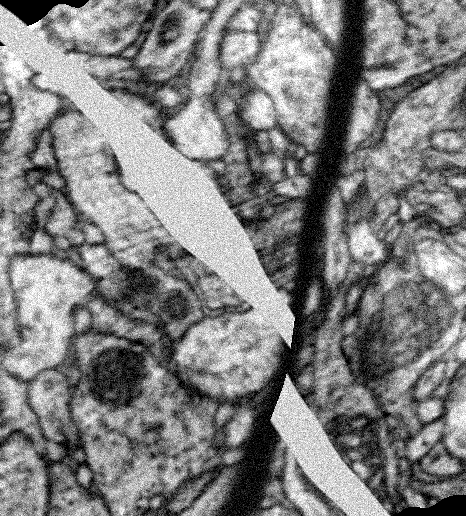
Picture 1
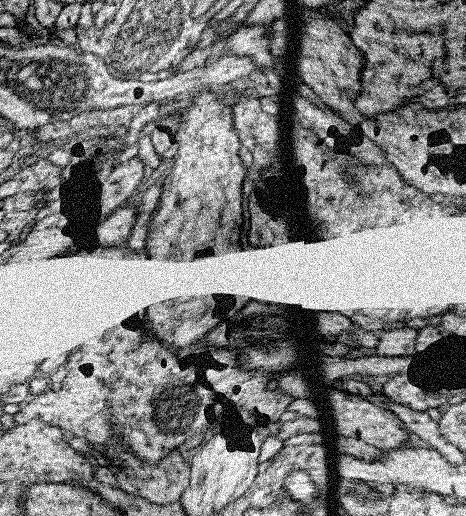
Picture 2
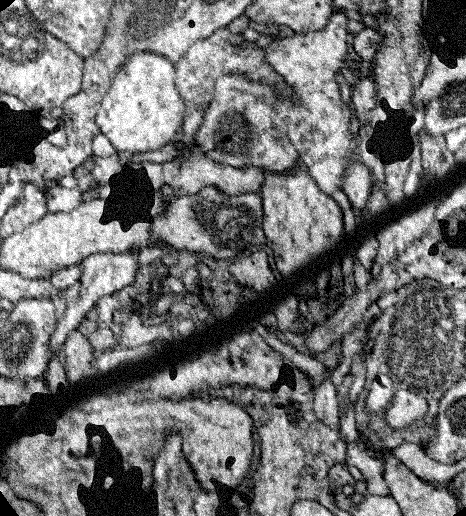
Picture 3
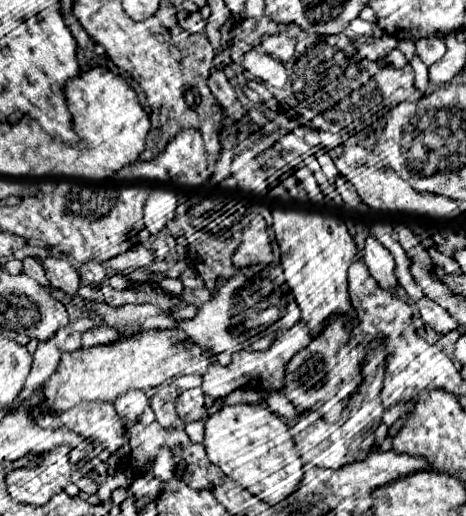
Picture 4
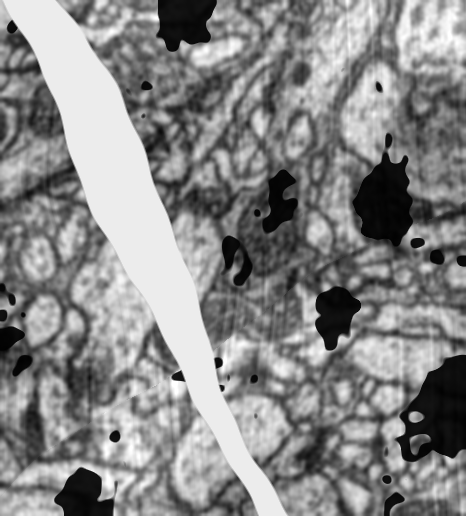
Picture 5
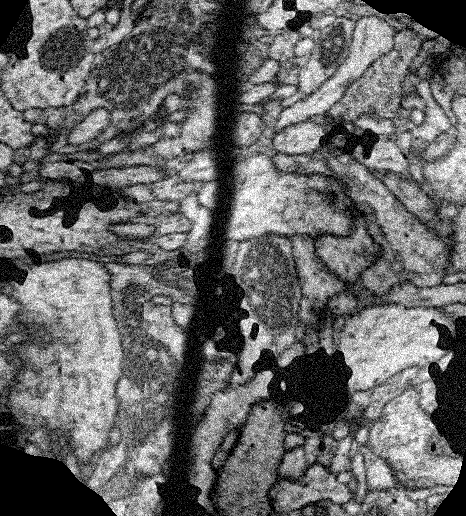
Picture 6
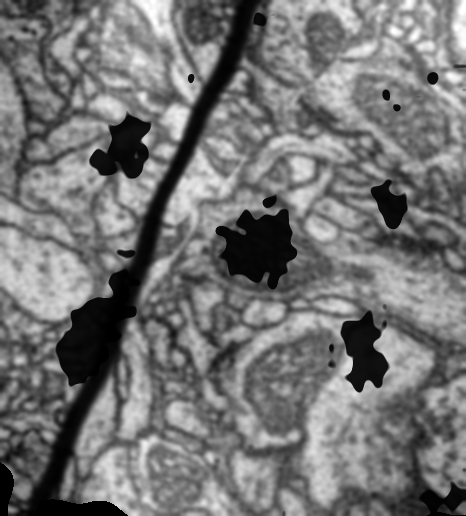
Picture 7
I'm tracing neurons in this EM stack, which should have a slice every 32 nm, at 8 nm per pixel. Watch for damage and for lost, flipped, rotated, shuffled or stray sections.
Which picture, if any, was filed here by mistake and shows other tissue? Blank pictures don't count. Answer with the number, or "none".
none

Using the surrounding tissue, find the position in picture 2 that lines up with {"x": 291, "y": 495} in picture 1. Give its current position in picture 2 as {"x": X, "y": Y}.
{"x": 25, "y": 121}

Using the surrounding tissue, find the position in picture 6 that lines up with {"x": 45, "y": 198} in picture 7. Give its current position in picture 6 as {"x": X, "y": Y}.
{"x": 422, "y": 270}

